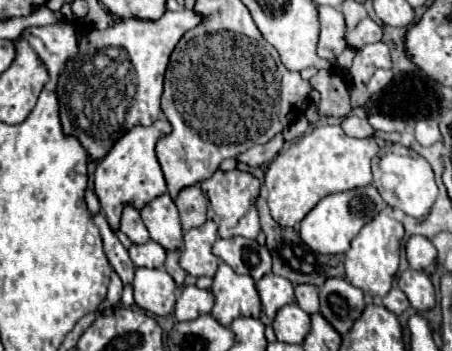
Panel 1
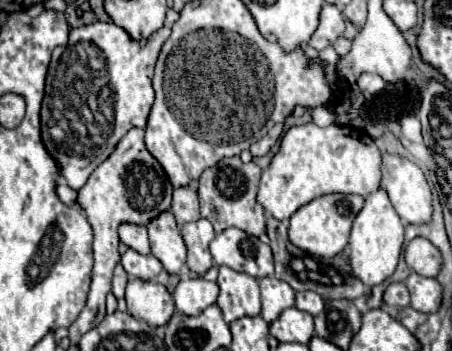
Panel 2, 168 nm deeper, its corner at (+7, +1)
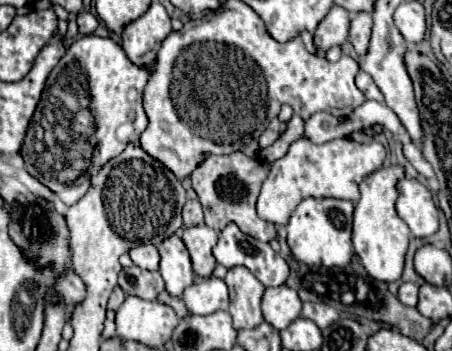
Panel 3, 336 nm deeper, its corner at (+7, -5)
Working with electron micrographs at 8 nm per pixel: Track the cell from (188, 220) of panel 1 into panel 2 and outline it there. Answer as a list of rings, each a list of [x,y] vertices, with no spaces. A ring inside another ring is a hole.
[[[188,186],[176,188],[170,210],[172,210],[172,214],[176,216],[178,226],[184,226],[186,222],[192,222],[192,220],[200,220],[198,194],[196,194],[194,190],[190,190]]]

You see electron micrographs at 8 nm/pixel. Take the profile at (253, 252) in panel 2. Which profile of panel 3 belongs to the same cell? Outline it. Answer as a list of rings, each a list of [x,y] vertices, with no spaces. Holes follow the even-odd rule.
[[[234,222],[220,232],[214,258],[226,268],[246,266],[264,286],[282,286],[290,274],[286,260],[270,244],[246,236]]]

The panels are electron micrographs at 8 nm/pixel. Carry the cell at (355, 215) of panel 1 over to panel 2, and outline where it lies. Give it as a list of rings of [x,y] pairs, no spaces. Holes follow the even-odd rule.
[[[326,194],[326,196],[314,198],[290,218],[288,238],[300,250],[306,250],[322,258],[332,258],[346,248],[352,222],[356,214],[362,210],[362,206],[364,206],[364,198],[358,194]]]

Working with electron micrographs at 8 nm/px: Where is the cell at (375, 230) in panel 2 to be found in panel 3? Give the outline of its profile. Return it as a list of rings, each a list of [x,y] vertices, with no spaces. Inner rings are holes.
[[[400,164],[380,168],[372,174],[368,174],[360,182],[360,200],[354,208],[354,232],[352,232],[352,244],[356,254],[360,256],[364,268],[374,280],[394,282],[400,280],[404,272],[404,256],[408,250],[410,230],[406,222],[396,214],[396,198],[398,190],[396,184],[404,178],[404,168]]]

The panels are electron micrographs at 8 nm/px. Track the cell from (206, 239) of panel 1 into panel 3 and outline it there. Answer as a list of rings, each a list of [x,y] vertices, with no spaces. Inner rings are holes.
[[[200,224],[200,226],[192,226],[192,228],[184,228],[182,240],[190,252],[194,272],[202,278],[212,276],[212,272],[216,268],[216,260],[212,256],[212,248],[216,246],[216,240],[218,240],[216,232],[212,228],[208,228],[206,224]]]

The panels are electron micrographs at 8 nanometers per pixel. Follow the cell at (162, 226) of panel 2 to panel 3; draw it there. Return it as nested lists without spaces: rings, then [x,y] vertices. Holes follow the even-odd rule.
[[[172,234],[158,246],[160,252],[160,274],[166,282],[166,292],[174,298],[182,298],[182,292],[194,284],[194,270],[190,264],[188,250],[180,234]]]

